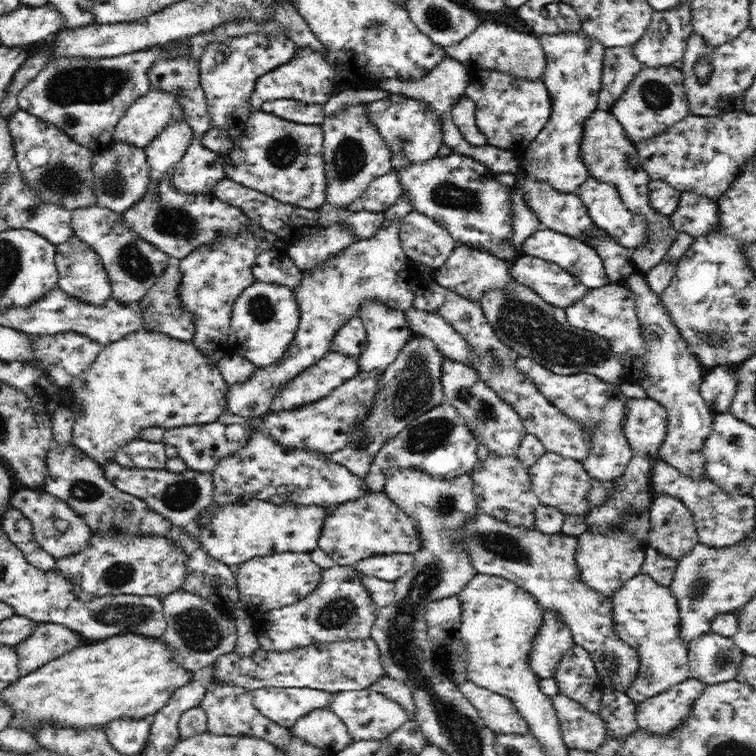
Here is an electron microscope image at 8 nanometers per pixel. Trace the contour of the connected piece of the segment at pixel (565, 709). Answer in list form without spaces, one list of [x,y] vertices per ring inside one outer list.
[[[562,694],[552,696],[551,701],[559,720],[563,741],[568,749],[595,752],[609,736],[608,723],[599,712],[594,712]]]

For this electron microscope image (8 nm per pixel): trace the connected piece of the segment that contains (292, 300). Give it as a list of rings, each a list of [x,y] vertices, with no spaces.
[[[254,281],[234,303],[229,342],[234,347],[239,346],[240,354],[257,370],[262,370],[276,364],[286,354],[298,332],[300,320],[300,305],[294,292],[274,283]]]

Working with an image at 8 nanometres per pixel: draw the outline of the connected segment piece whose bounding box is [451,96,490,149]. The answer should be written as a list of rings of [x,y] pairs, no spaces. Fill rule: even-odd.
[[[465,96],[459,100],[451,111],[453,125],[456,126],[456,130],[460,132],[464,143],[470,149],[480,149],[490,146],[487,134],[479,128],[476,114],[476,104]]]

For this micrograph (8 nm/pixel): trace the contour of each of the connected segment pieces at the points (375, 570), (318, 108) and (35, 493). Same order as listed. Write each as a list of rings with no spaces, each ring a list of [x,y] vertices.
[[[397,553],[394,555],[375,555],[362,560],[354,568],[369,576],[376,576],[393,583],[402,576],[408,575],[415,566],[415,556],[412,554]]]
[[[280,98],[265,103],[262,110],[270,112],[300,124],[318,124],[321,125],[325,119],[323,104],[318,102],[303,102],[292,98]]]
[[[22,485],[16,492],[12,492],[9,500],[10,505],[22,509],[33,524],[33,535],[45,552],[54,558],[78,552],[78,549],[85,547],[91,533],[90,525],[86,519],[68,504],[62,497],[53,495],[46,491],[44,486],[32,487],[32,485]]]

